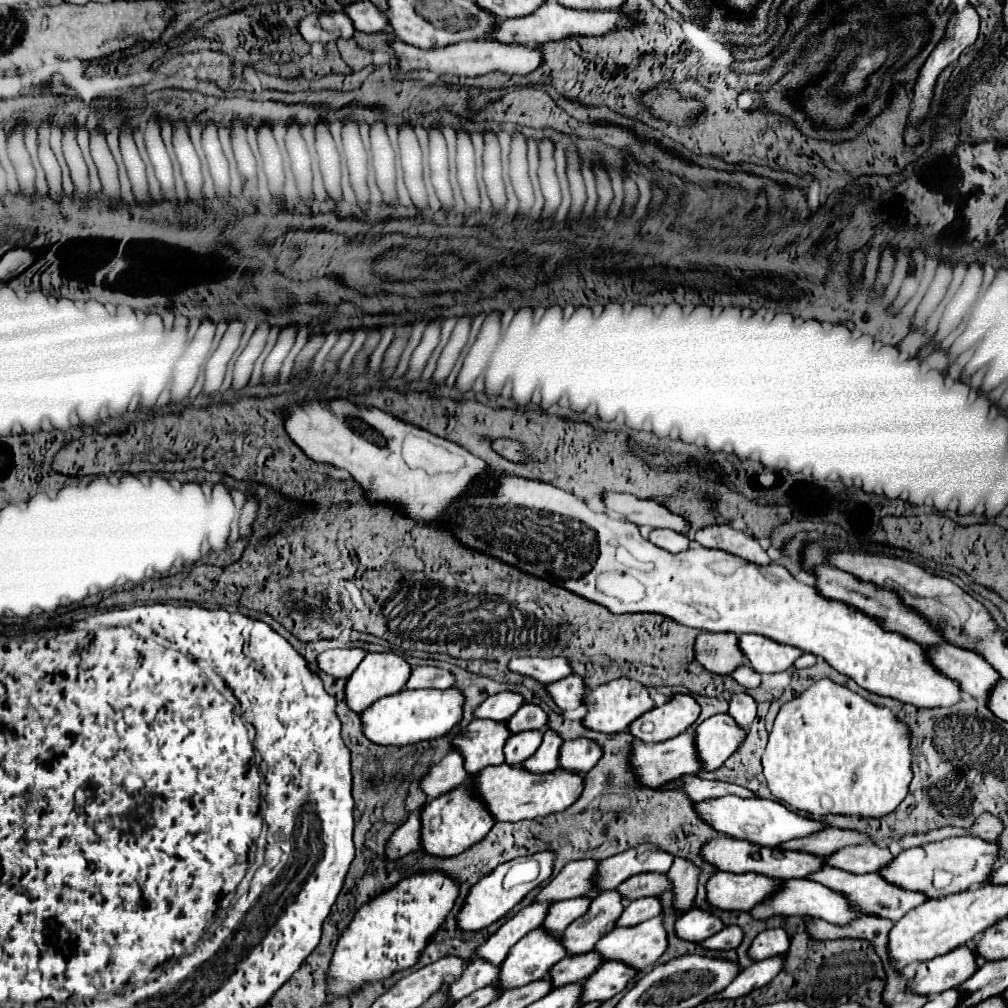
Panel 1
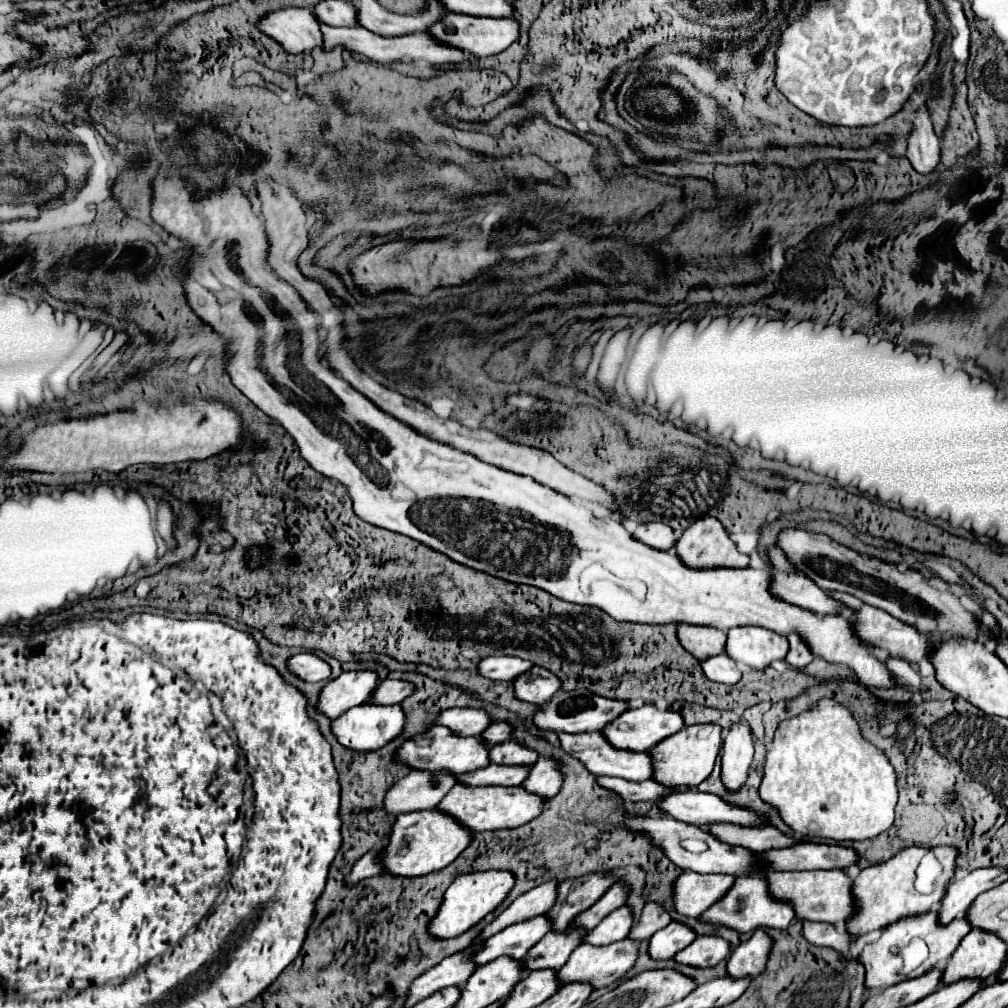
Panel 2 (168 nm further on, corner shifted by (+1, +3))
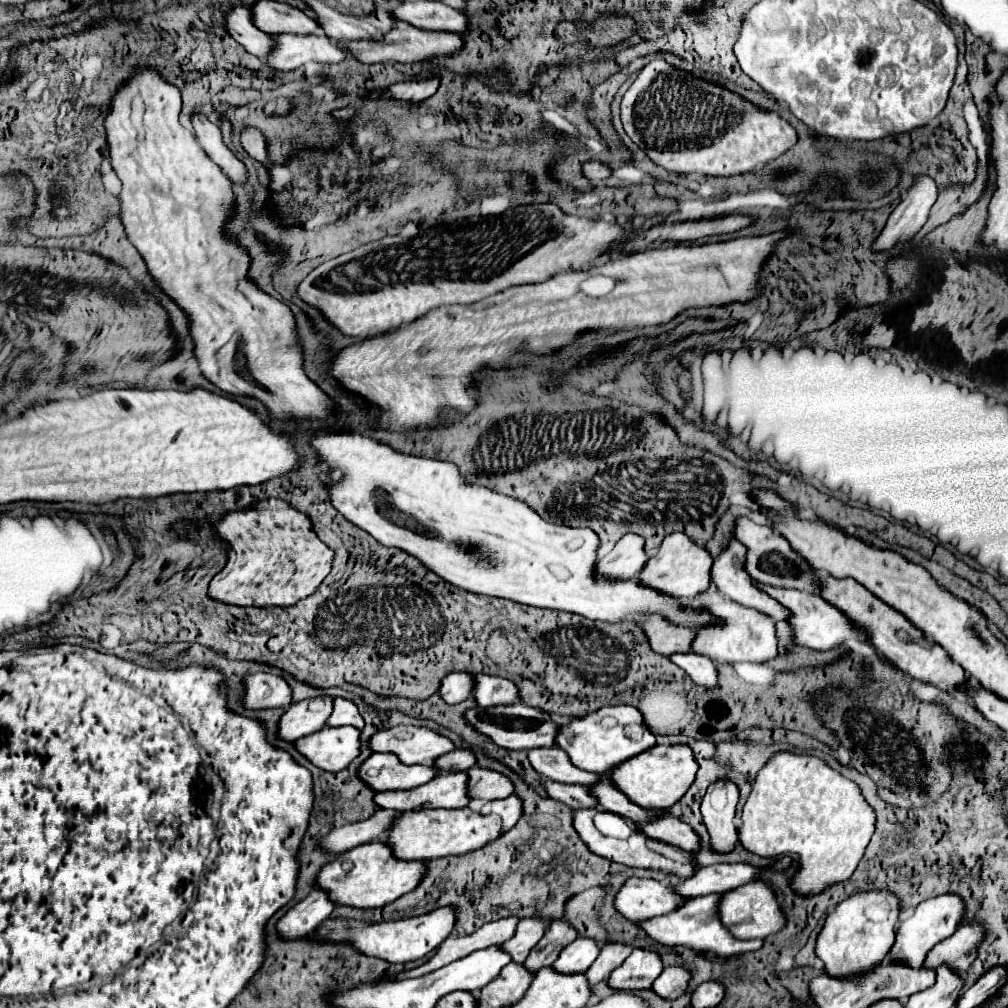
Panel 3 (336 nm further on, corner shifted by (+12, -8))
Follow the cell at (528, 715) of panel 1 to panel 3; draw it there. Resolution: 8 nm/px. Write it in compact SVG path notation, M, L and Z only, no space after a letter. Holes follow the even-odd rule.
M457 748L445 756L441 756L441 760L435 762L437 768L441 770L469 770L471 766L477 764L475 752L471 748Z

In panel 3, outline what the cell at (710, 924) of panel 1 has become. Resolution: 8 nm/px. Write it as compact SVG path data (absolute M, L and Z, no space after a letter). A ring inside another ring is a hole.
M637 948L631 956L611 974L609 986L615 990L643 990L651 988L655 978L661 974L661 956L653 950Z

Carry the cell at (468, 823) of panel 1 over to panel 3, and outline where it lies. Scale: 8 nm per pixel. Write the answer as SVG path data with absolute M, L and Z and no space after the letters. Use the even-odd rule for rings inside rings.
M385 842L361 844L349 852L343 852L331 860L319 872L319 888L331 892L335 904L347 904L355 908L379 908L385 906L403 894L415 890L427 874L427 862L421 860L399 860L393 854L393 848Z

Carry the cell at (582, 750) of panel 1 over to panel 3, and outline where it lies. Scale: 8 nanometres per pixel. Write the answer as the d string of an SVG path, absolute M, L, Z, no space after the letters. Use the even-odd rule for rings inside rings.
M511 794L503 800L489 800L489 802L483 804L481 814L499 814L501 820L503 820L501 830L507 832L523 816L523 800L517 794Z

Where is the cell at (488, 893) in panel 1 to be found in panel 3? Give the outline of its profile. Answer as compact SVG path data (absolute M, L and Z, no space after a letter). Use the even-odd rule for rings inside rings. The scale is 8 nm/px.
M441 906L433 912L423 914L423 916L397 920L397 922L379 922L379 924L327 918L315 930L313 936L327 938L327 940L349 940L355 944L357 950L365 952L367 956L377 956L377 958L383 958L387 962L411 962L411 960L423 958L433 948L439 948L441 942L445 942L451 936L455 922L457 922L457 906Z

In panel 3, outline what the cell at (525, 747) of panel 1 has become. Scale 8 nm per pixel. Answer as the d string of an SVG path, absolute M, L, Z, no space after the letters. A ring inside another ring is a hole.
M473 766L467 770L467 774L469 774L469 796L473 798L497 800L497 798L511 796L515 790L513 782L497 770Z

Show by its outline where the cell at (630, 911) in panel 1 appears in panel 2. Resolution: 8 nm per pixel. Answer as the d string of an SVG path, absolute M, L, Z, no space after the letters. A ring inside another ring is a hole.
M622 905L620 909L616 909L616 911L612 911L610 915L606 915L594 929L590 929L590 931L582 937L582 943L602 947L602 945L610 945L610 943L622 941L622 939L626 939L632 923L634 923L634 921L632 921L630 909Z

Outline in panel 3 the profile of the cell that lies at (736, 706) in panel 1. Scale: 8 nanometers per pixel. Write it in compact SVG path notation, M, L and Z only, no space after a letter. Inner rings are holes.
M723 782L721 788L709 786L701 804L703 822L711 834L711 846L717 852L733 850L739 834L733 824L735 806L739 802L739 786L735 782Z

